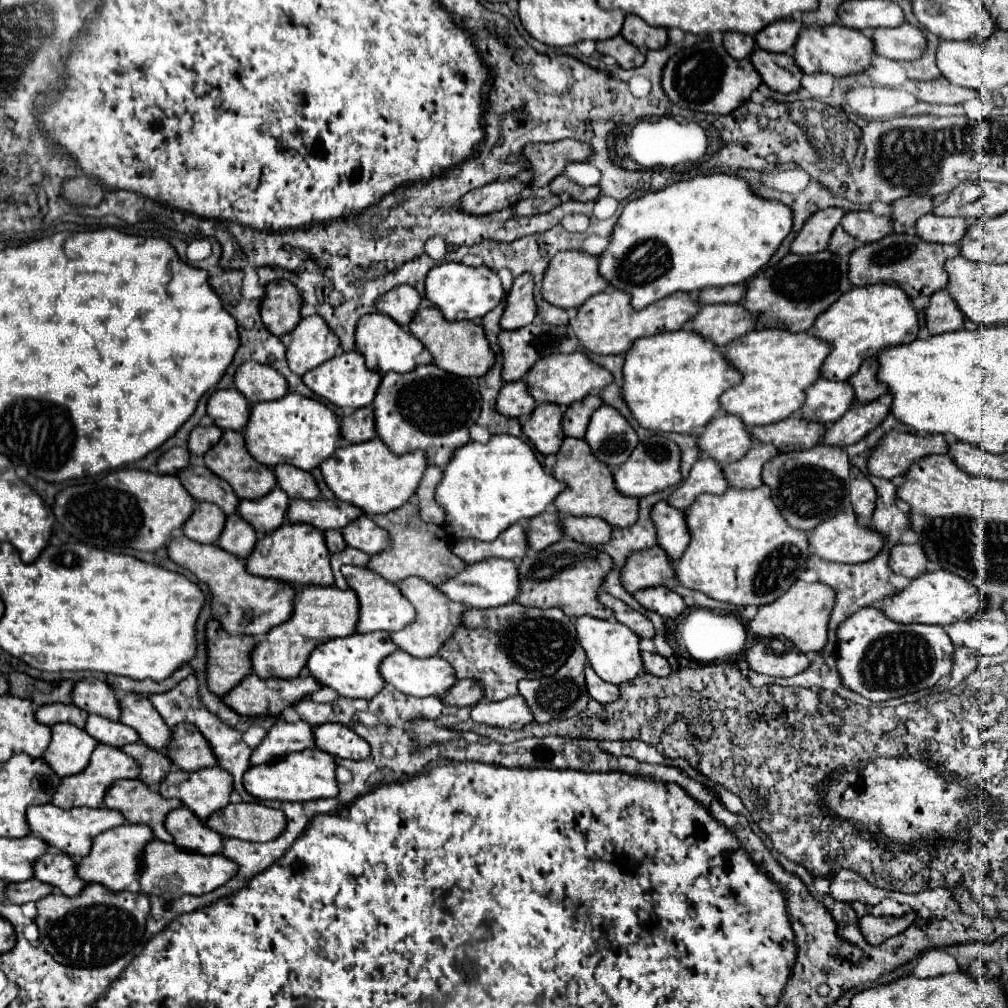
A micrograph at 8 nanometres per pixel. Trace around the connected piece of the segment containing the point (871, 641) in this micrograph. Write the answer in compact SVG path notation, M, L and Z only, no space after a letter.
M861 608L837 628L837 668L843 676L843 684L871 702L885 702L923 688L935 686L943 676L951 674L953 644L941 626L931 624L897 624L883 616L879 608Z

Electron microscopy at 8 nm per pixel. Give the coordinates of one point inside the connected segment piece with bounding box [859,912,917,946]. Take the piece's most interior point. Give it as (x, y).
(875, 929)

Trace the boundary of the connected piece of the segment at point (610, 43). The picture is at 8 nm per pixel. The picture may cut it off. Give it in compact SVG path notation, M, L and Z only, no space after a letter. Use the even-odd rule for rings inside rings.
M621 34L615 36L613 40L601 40L601 42L597 42L597 50L601 54L613 56L617 60L617 64L621 68L625 68L625 70L637 68L637 66L641 66L645 62L645 54L637 46L629 44Z

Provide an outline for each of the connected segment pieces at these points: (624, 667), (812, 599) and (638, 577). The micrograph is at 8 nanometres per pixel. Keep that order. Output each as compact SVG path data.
M579 616L579 618L575 618L575 632L577 632L577 642L585 650L591 668L605 682L623 684L643 672L639 636L633 630L629 630L627 626L619 624L617 620L613 620L613 618L599 620L599 618L591 618L591 616Z
M799 580L783 596L779 596L779 600L761 606L757 610L757 616L749 620L747 630L765 638L783 636L803 654L819 652L827 642L827 622L829 622L833 604L835 604L835 592L831 588L827 588L821 582L807 584Z
M659 546L647 548L647 552L635 552L635 556L629 556L627 566L621 568L621 586L629 594L641 588L659 586L663 578L675 576L669 556Z

